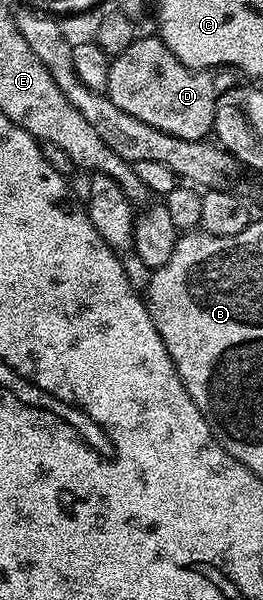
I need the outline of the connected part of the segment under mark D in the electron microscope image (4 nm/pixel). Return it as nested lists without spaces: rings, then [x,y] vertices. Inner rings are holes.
[[[138,37],[109,64],[107,94],[123,113],[184,139],[205,139],[214,130],[219,98],[208,70],[184,67],[159,37]]]

